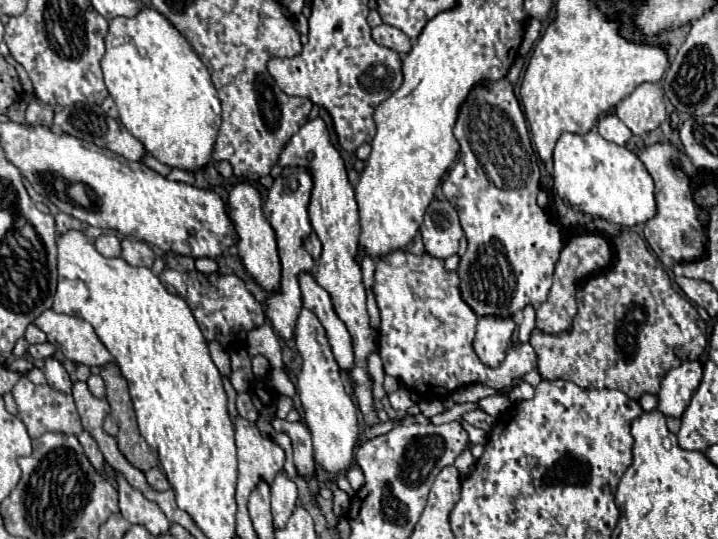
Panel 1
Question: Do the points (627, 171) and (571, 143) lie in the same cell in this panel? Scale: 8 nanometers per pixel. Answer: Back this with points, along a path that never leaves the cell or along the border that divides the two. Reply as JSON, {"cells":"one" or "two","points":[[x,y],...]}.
{"cells":"one","points":[[617,164]]}

